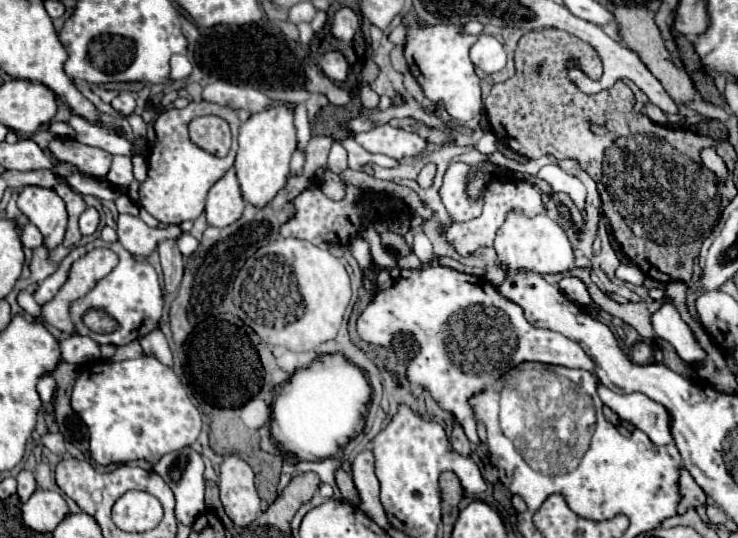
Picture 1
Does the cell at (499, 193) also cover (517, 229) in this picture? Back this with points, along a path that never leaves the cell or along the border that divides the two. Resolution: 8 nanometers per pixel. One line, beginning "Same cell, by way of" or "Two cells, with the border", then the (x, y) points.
Two cells, with the border (493, 246), (498, 228), (506, 219), (507, 213), (512, 211)

